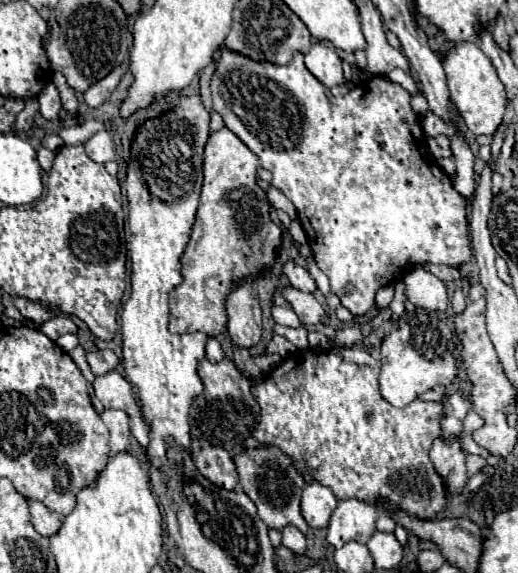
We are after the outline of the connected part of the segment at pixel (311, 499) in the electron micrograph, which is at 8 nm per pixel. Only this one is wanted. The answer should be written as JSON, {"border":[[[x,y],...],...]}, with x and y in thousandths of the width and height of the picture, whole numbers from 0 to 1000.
{"border":[[[600,841],[585,852],[581,897],[600,921],[631,921],[647,883],[651,869],[643,866],[639,852],[620,848],[616,841]]]}

